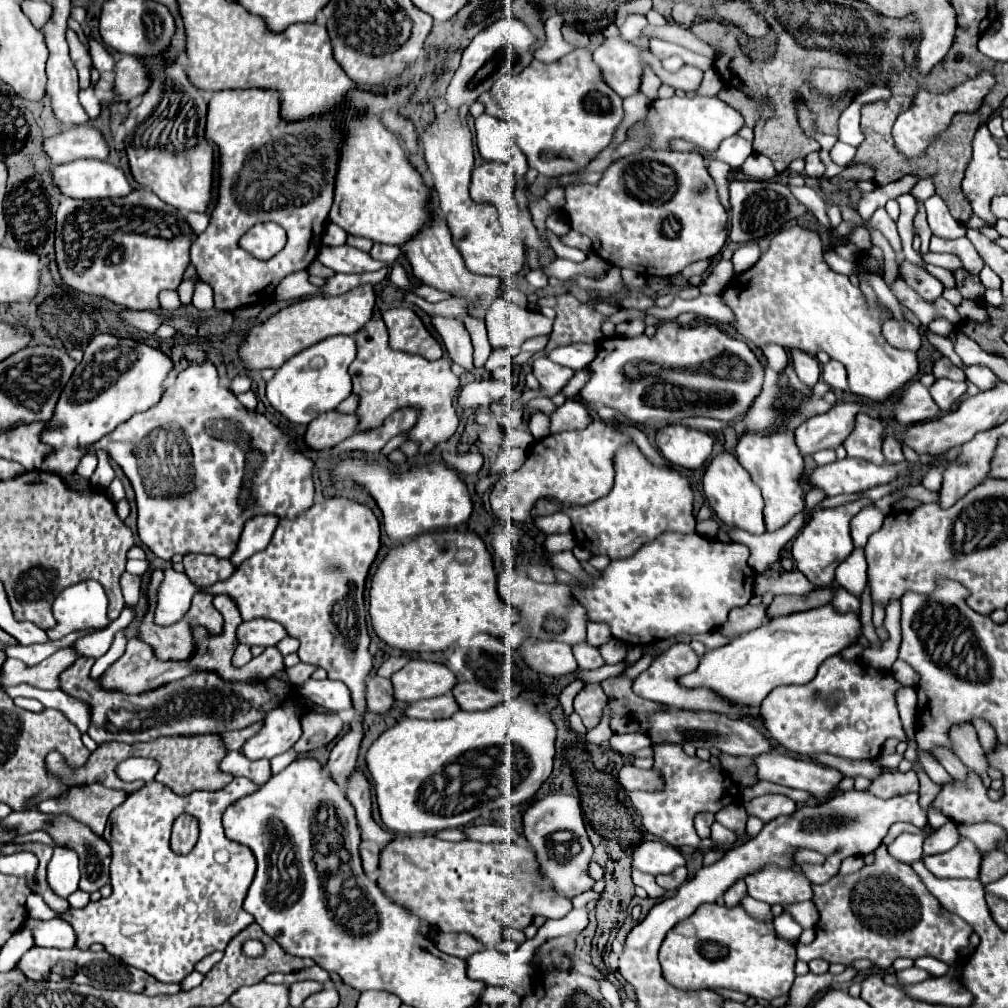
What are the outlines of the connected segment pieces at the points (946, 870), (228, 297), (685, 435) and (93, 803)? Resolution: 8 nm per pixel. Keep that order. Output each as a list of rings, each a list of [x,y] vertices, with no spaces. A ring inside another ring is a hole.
[[[960,836],[958,846],[944,854],[926,856],[924,864],[936,878],[962,880],[962,878],[978,878],[980,874],[982,854],[976,850],[974,842]]]
[[[422,78],[414,80],[412,84],[408,86],[402,86],[402,88],[396,88],[396,90],[388,90],[388,92],[380,92],[380,94],[374,94],[370,90],[362,90],[362,88],[354,88],[350,90],[350,94],[346,96],[344,104],[334,112],[334,114],[328,114],[328,116],[318,116],[318,118],[310,118],[310,120],[298,120],[298,122],[286,122],[282,120],[280,116],[280,94],[278,90],[266,90],[266,88],[246,88],[246,90],[220,90],[220,92],[214,92],[212,94],[212,100],[208,102],[208,122],[206,122],[206,136],[210,142],[218,144],[220,148],[220,194],[218,194],[218,204],[216,208],[212,210],[212,218],[210,218],[210,226],[204,230],[204,234],[200,234],[193,242],[190,249],[190,259],[197,261],[192,264],[196,267],[197,274],[200,280],[204,280],[206,284],[212,286],[214,290],[214,306],[216,310],[220,312],[232,312],[236,308],[242,308],[242,306],[250,306],[250,304],[258,304],[258,302],[264,302],[268,298],[274,296],[274,290],[276,286],[282,282],[282,278],[286,278],[288,274],[294,274],[298,270],[306,270],[308,264],[318,256],[318,248],[320,248],[320,240],[322,240],[322,232],[328,224],[328,212],[332,208],[332,200],[334,200],[334,182],[336,182],[336,172],[338,172],[338,158],[340,158],[340,150],[342,150],[342,142],[344,142],[344,124],[346,120],[350,120],[350,116],[356,116],[356,114],[374,114],[376,118],[382,116],[382,112],[386,110],[400,110],[404,104],[410,102],[410,98],[414,96],[418,84],[422,82]],[[258,222],[276,222],[278,226],[282,226],[288,234],[288,244],[286,248],[276,254],[276,258],[270,258],[270,260],[258,260],[254,258],[250,252],[242,250],[238,246],[238,240],[242,238],[242,234],[246,234],[254,224]]]
[[[670,424],[656,432],[656,446],[668,462],[694,470],[710,458],[714,438],[702,430]]]
[[[100,784],[96,788],[70,788],[56,800],[46,800],[44,804],[40,802],[38,808],[42,812],[66,812],[78,818],[80,822],[88,824],[96,834],[104,832],[106,820],[110,812],[124,802],[128,794],[122,790],[108,790]]]

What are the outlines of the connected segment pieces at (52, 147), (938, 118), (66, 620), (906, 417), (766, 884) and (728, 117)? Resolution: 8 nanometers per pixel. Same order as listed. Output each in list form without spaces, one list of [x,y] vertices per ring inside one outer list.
[[[92,126],[68,128],[62,134],[48,138],[44,142],[44,150],[48,152],[52,164],[66,164],[78,158],[106,160],[110,154],[108,142],[100,134],[100,130]]]
[[[980,70],[980,74],[974,78],[974,80],[966,80],[962,84],[958,84],[954,90],[950,92],[944,92],[944,94],[934,94],[930,92],[926,86],[918,88],[914,98],[912,98],[912,104],[908,110],[904,110],[900,116],[898,116],[898,122],[894,124],[894,130],[892,130],[892,136],[894,136],[894,142],[896,142],[896,148],[898,152],[904,156],[904,158],[920,158],[926,154],[926,148],[948,128],[948,124],[952,122],[954,114],[958,112],[974,112],[978,110],[978,106],[982,106],[986,94],[996,86],[996,80],[994,76],[988,72],[988,70]]]
[[[86,580],[62,590],[54,604],[54,630],[48,632],[52,640],[60,640],[78,630],[104,630],[112,620],[108,618],[108,598],[100,582]]]
[[[912,382],[908,388],[902,390],[900,398],[894,402],[894,418],[900,424],[918,424],[928,422],[940,416],[938,406],[932,402],[930,392],[920,382]]]
[[[766,866],[762,872],[746,876],[748,894],[756,900],[768,902],[768,904],[796,904],[804,900],[812,900],[812,884],[806,876],[792,870],[780,870],[778,866]]]
[[[672,96],[668,100],[652,102],[646,122],[640,126],[640,136],[652,134],[650,148],[668,148],[668,140],[682,138],[682,140],[690,140],[706,150],[716,150],[724,138],[734,136],[742,126],[744,126],[744,118],[734,108],[730,108],[726,102],[722,102],[720,98]]]

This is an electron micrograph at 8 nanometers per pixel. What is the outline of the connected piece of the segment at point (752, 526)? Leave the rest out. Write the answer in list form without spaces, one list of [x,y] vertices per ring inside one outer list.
[[[722,452],[720,456],[716,456],[704,472],[704,494],[708,498],[708,506],[716,512],[716,516],[734,528],[742,528],[750,534],[764,534],[764,518],[762,518],[762,496],[758,486],[752,482],[750,474],[736,462],[734,456],[730,456],[728,452]]]

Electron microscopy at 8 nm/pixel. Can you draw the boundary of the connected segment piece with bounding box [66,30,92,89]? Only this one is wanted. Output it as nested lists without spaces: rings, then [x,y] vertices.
[[[74,30],[66,32],[66,40],[68,40],[71,60],[78,72],[79,87],[86,89],[91,86],[92,56],[90,56],[88,48],[80,42],[80,38]]]

